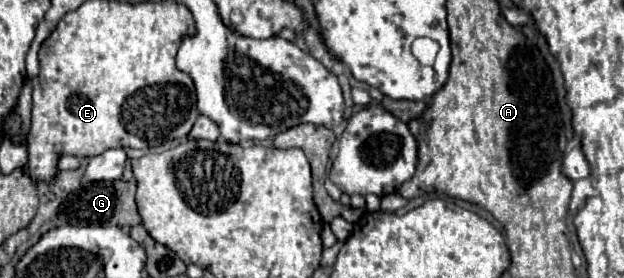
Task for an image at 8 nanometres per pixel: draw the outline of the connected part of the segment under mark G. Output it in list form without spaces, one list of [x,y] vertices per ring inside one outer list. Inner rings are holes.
[[[114,180],[114,182],[90,182],[70,194],[70,198],[62,204],[62,218],[68,224],[86,224],[86,226],[122,226],[132,228],[142,222],[136,210],[136,182],[130,180]]]

